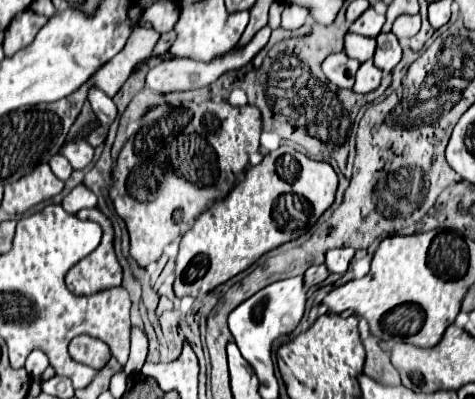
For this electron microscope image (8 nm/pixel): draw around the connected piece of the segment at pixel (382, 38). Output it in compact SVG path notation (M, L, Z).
M383 31L375 37L375 41L377 49L373 55L373 63L387 73L401 61L401 45L393 33L383 33Z

